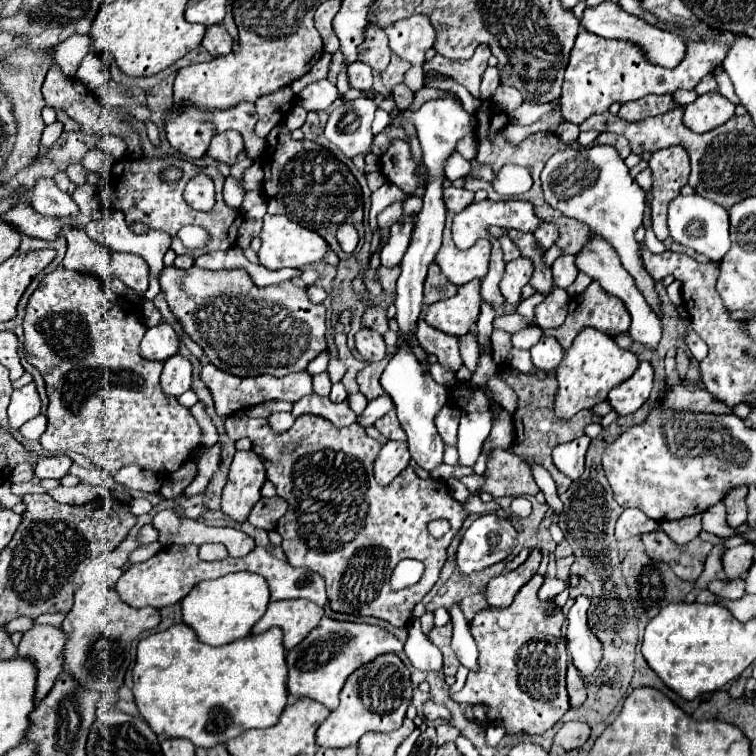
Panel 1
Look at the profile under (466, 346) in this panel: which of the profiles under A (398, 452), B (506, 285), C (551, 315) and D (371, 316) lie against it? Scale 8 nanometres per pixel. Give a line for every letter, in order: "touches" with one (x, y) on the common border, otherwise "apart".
A: apart
B: apart
C: apart
D: apart

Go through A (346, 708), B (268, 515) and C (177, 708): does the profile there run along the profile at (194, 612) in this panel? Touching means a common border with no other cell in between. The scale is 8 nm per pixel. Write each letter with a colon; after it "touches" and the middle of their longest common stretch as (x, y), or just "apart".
A: apart
B: apart
C: touches (212, 644)

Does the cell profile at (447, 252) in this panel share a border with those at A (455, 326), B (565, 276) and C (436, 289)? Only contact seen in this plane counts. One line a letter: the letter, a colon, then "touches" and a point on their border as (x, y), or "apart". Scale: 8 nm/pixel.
A: touches (469, 281)
B: apart
C: touches (444, 274)

